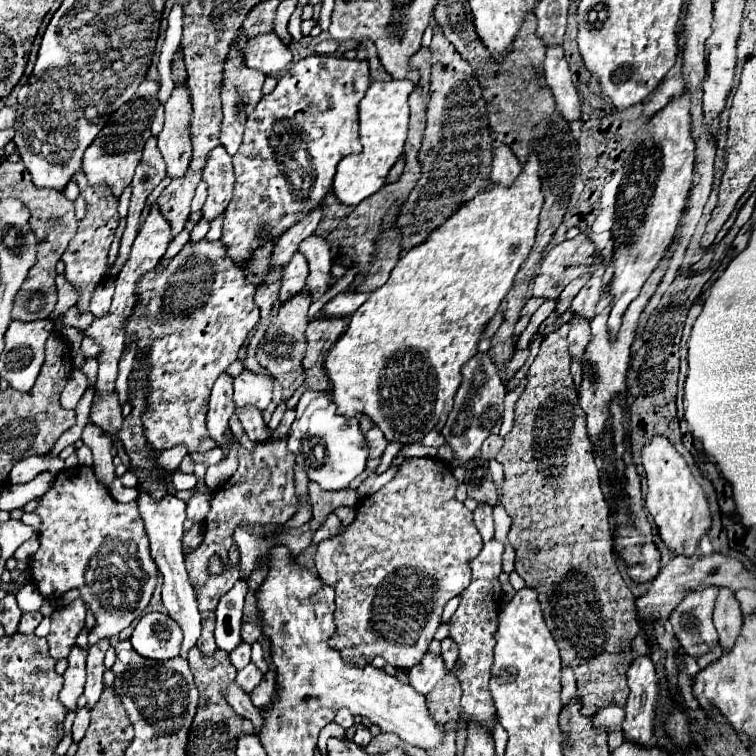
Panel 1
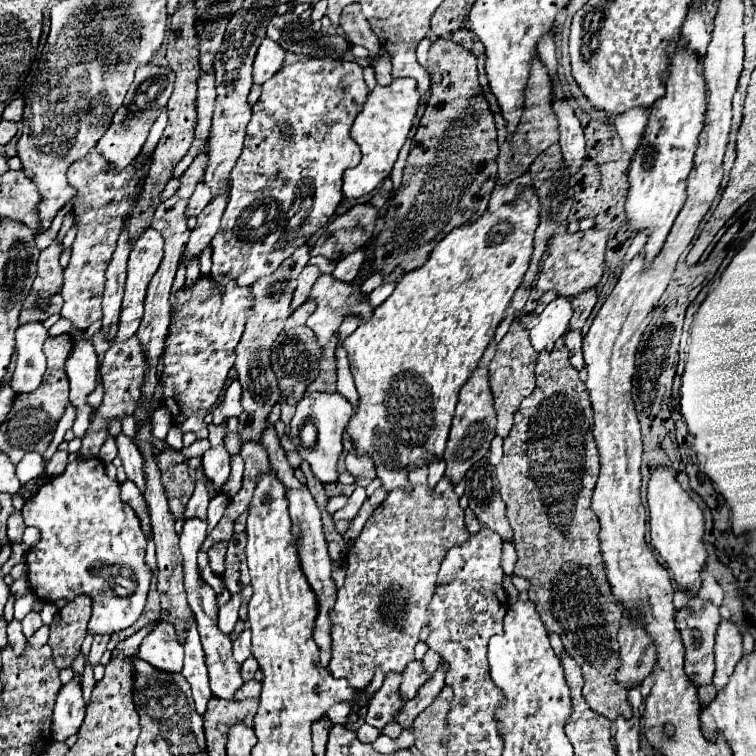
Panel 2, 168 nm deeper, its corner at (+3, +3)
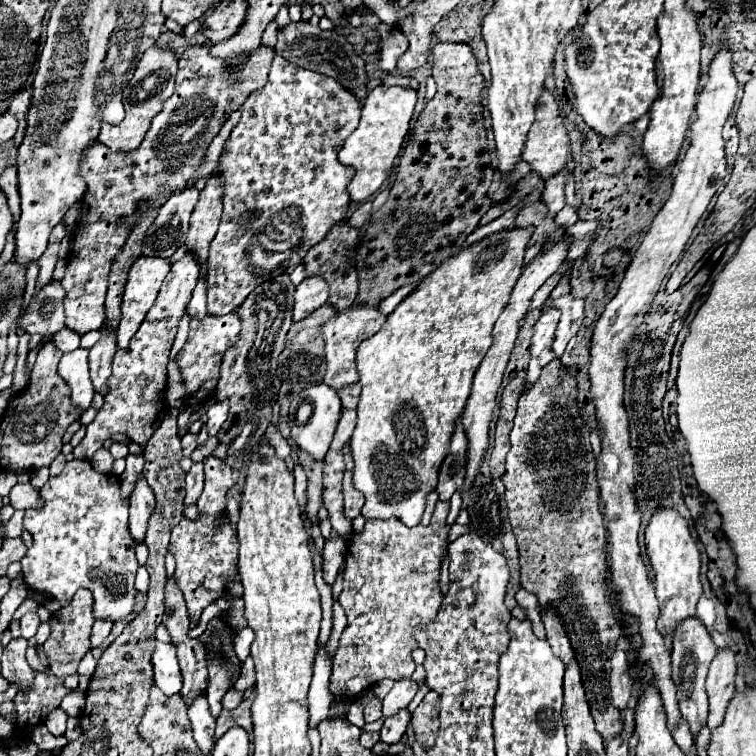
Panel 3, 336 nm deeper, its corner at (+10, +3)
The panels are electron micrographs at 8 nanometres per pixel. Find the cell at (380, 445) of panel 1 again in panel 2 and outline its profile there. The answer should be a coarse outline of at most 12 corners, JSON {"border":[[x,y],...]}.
{"border":[[346,455],[346,469],[356,481],[376,477],[368,455]]}

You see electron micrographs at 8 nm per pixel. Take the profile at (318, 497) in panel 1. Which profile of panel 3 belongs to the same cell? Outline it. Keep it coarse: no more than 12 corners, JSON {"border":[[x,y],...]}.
{"border":[[325,539],[323,577],[333,585],[345,557],[343,539]]}

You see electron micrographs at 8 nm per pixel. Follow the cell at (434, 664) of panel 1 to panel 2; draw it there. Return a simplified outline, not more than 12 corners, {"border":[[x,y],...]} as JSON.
{"border":[[418,661],[402,671],[400,693],[414,699],[426,683],[424,667]]}

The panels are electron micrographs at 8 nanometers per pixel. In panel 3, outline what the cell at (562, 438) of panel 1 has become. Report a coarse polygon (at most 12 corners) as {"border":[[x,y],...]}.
{"border":[[577,381],[519,397],[501,483],[521,585],[561,617],[597,731],[623,631]]}

